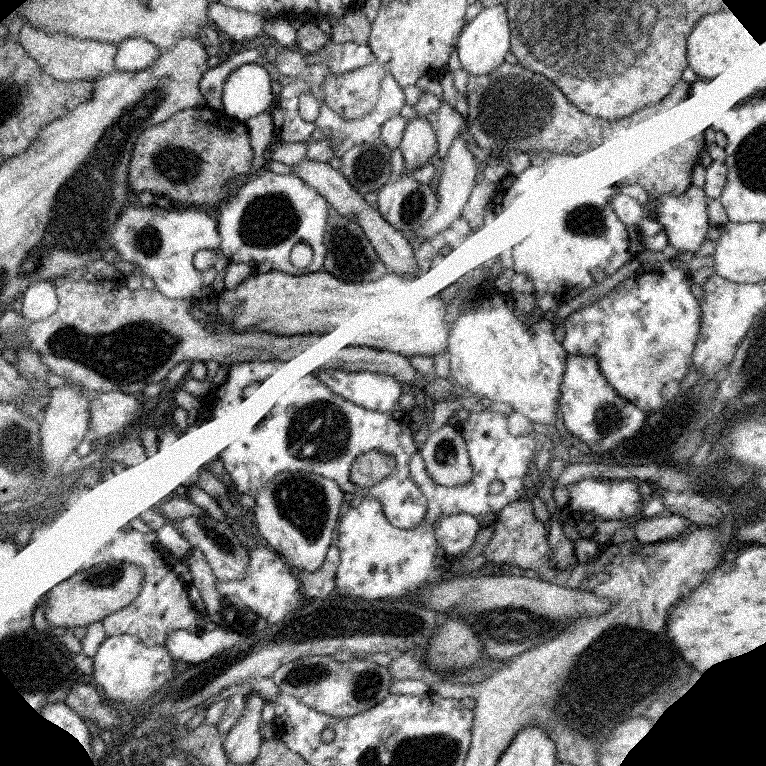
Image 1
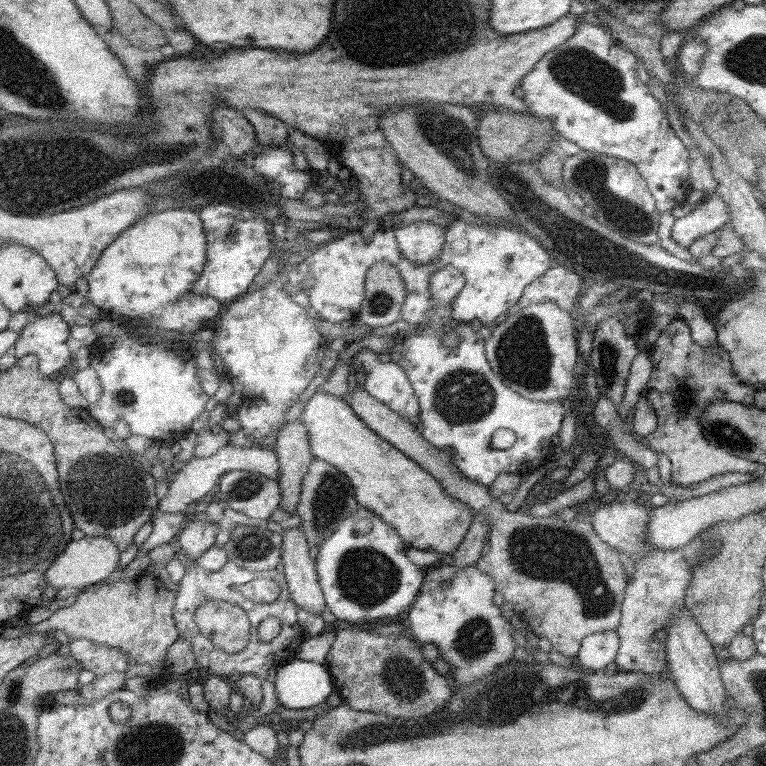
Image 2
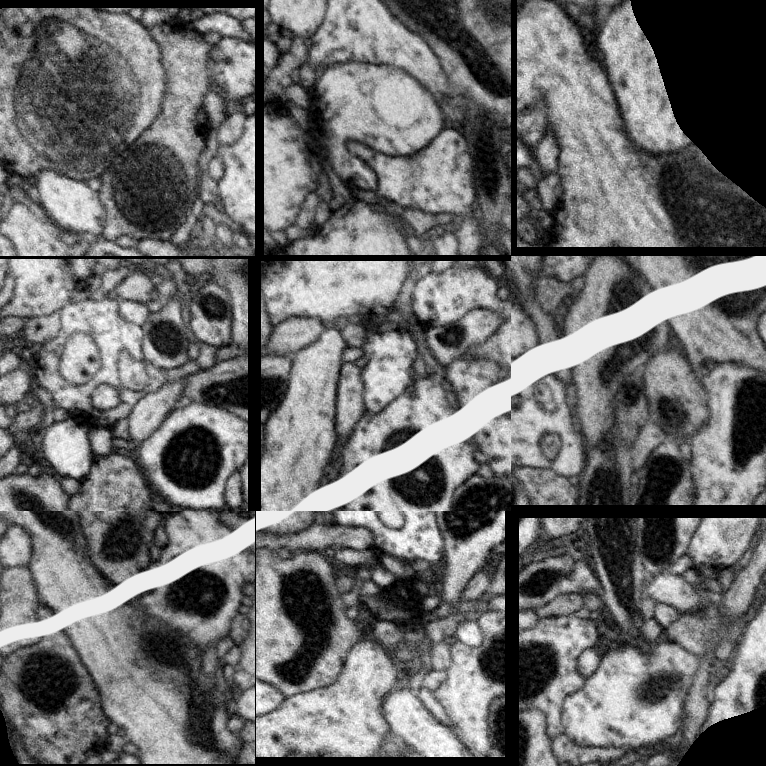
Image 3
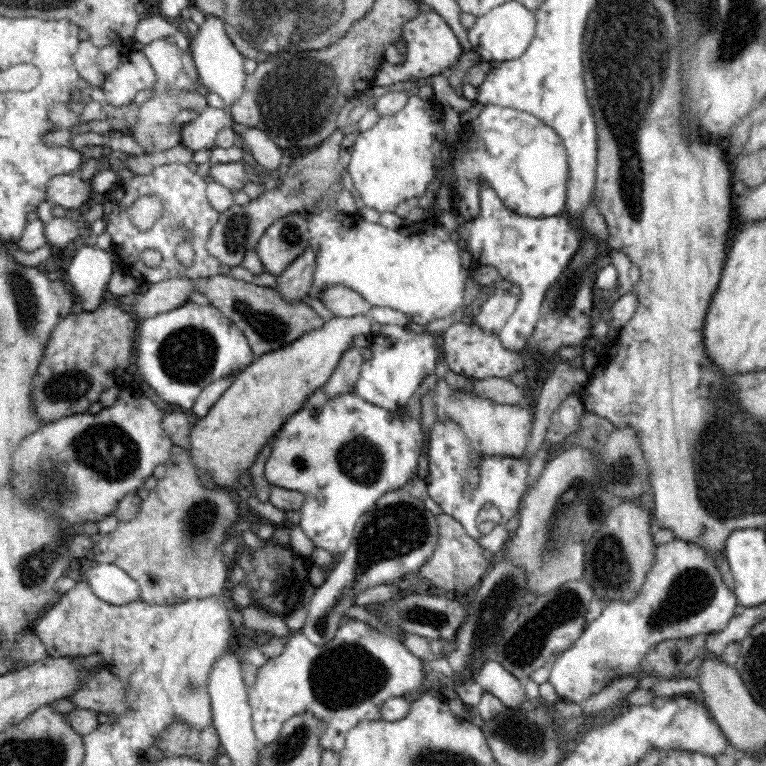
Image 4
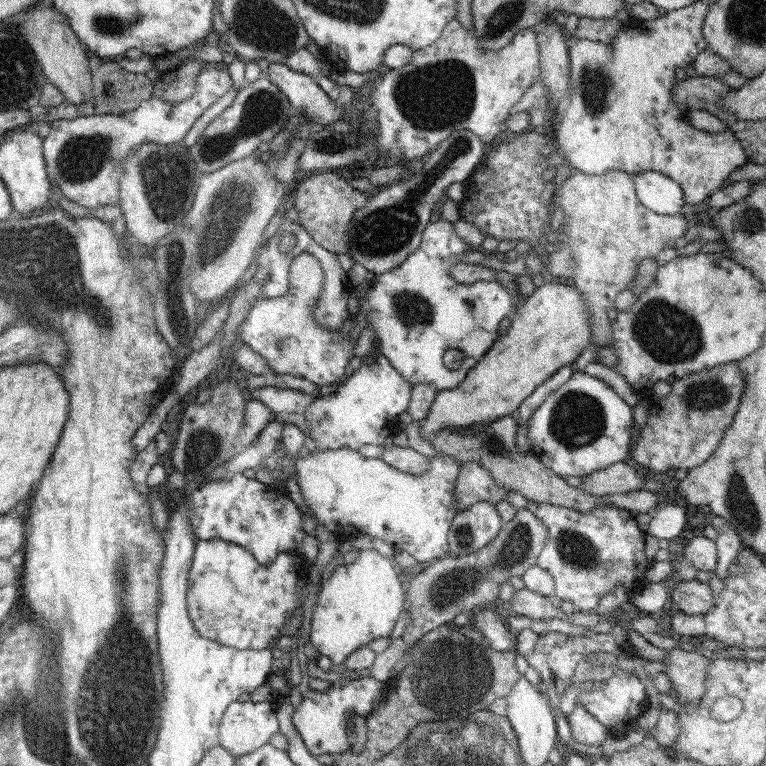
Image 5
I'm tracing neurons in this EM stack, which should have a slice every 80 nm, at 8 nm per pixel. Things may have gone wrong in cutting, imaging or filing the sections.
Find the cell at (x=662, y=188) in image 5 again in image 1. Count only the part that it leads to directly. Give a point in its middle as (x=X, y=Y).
(x=40, y=301)

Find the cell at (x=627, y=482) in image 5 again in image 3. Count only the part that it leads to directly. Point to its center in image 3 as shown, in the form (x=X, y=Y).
(x=151, y=410)

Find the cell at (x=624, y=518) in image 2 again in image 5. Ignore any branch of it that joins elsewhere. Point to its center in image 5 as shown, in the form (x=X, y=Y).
(x=621, y=116)

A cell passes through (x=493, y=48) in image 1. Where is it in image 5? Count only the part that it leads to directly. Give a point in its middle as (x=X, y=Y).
(x=529, y=711)

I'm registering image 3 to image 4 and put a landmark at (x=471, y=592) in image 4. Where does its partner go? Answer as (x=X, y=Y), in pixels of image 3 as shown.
(x=584, y=528)

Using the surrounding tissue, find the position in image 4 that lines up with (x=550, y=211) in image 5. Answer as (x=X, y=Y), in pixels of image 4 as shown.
(x=227, y=565)

